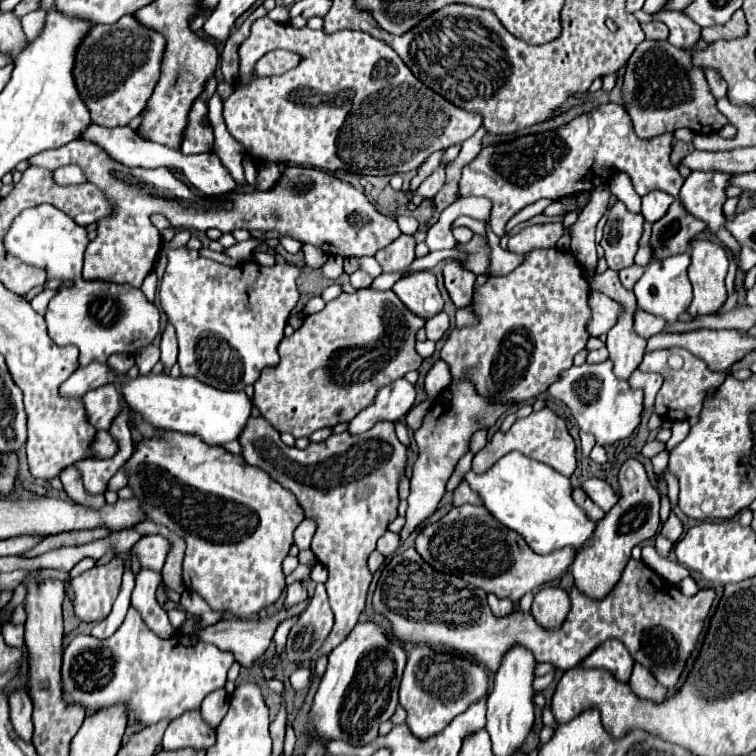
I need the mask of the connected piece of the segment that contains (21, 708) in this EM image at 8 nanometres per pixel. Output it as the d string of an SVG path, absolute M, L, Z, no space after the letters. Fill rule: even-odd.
M20 688L8 696L8 706L10 706L10 722L16 730L16 734L30 742L32 738L32 700L30 696Z

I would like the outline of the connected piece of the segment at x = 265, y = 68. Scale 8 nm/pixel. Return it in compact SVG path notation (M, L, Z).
M272 50L268 54L264 54L256 66L254 66L254 76L278 76L288 72L290 68L298 66L300 56L288 50Z

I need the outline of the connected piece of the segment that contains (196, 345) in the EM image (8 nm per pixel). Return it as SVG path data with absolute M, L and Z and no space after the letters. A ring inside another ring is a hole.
M186 246L166 250L164 254L168 256L168 266L160 282L160 304L168 320L176 328L180 344L178 364L184 376L194 376L218 390L240 392L246 386L254 384L264 368L276 366L280 362L276 348L284 338L288 316L300 298L294 280L298 278L302 268L290 264L264 268L256 262L246 262L242 266L230 268L200 256L196 250L190 250Z

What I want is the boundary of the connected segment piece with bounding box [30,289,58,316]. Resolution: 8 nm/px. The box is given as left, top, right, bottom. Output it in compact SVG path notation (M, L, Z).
M46 289L36 295L30 302L32 308L40 315L44 316L49 301L58 293L58 290Z

